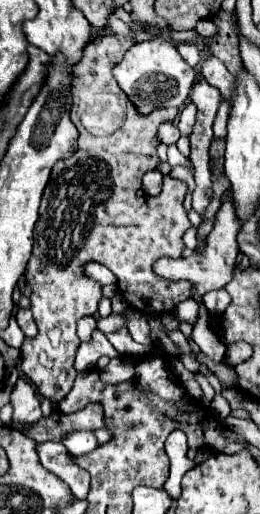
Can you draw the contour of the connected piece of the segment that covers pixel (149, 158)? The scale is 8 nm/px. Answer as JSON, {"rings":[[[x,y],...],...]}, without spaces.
{"rings":[[[132,30],[132,38],[126,38],[126,36],[116,36],[116,34],[96,34],[86,50],[84,50],[84,58],[80,64],[74,66],[74,88],[72,88],[72,122],[76,124],[78,132],[80,132],[80,138],[78,138],[78,152],[76,156],[72,156],[70,160],[64,160],[64,168],[58,168],[58,164],[54,166],[52,170],[52,178],[44,190],[44,198],[42,198],[42,206],[40,206],[40,218],[36,222],[36,228],[34,228],[34,250],[32,250],[32,258],[28,262],[28,268],[26,268],[26,280],[28,284],[32,286],[32,312],[34,312],[34,320],[38,324],[38,334],[30,340],[24,340],[20,352],[22,352],[22,372],[32,380],[32,384],[38,388],[38,392],[42,396],[48,396],[52,402],[54,402],[54,408],[56,408],[56,402],[60,398],[64,398],[70,388],[72,388],[72,382],[76,378],[76,370],[74,370],[74,354],[76,354],[76,348],[80,344],[80,338],[76,334],[76,322],[82,318],[82,316],[90,316],[90,298],[88,298],[88,290],[90,290],[90,280],[84,276],[82,272],[82,266],[90,260],[94,262],[100,262],[100,264],[106,264],[116,276],[118,276],[118,282],[120,282],[120,294],[122,298],[134,308],[134,310],[142,310],[144,314],[156,314],[156,312],[164,312],[164,310],[170,310],[174,304],[180,304],[182,300],[190,298],[190,282],[188,280],[178,280],[178,282],[170,282],[170,280],[164,280],[160,276],[156,276],[154,272],[154,262],[160,260],[162,256],[182,256],[182,248],[184,248],[184,240],[182,240],[182,234],[190,228],[190,220],[188,220],[188,214],[184,210],[184,192],[186,192],[186,184],[180,182],[180,180],[174,180],[172,176],[166,176],[164,178],[164,188],[160,192],[160,196],[136,196],[138,190],[142,188],[142,176],[148,172],[148,166],[156,166],[158,164],[158,154],[156,154],[156,144],[158,144],[158,138],[156,138],[156,132],[158,132],[158,126],[160,122],[164,120],[174,120],[178,110],[172,110],[172,108],[158,108],[158,110],[152,110],[150,114],[140,114],[136,110],[136,106],[130,102],[130,98],[124,94],[124,90],[118,86],[114,74],[112,74],[112,68],[124,58],[126,50],[132,48],[132,44],[136,44],[136,32]]]}

